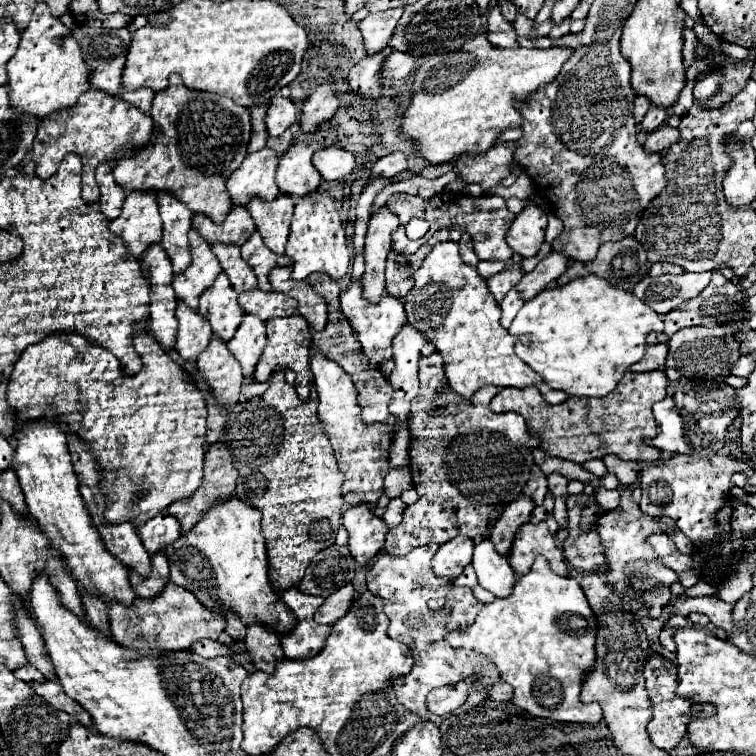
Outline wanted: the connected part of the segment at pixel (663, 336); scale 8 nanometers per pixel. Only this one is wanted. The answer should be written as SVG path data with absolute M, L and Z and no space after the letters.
M714 272L712 280L710 280L710 286L700 292L696 298L690 298L688 302L682 302L676 310L668 312L664 316L664 332L660 334L648 334L646 342L652 346L652 344L660 344L660 342L668 342L670 336L674 332L678 332L680 328L686 328L686 326L716 326L716 324L724 324L724 320L728 320L732 314L736 312L742 312L744 310L744 292L740 290L738 284L734 284L732 280L726 280L720 272Z

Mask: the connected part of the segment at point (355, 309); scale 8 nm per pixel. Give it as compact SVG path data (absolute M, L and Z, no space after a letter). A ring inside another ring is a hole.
M360 280L352 282L350 288L340 294L340 310L352 324L352 330L354 330L358 342L362 344L362 350L364 350L370 366L380 368L384 362L388 362L392 358L392 340L400 332L400 328L406 324L406 312L404 312L402 302L396 300L394 296L384 296L382 302L374 304L374 306L366 306L366 304L368 302L364 302L362 292L360 292Z

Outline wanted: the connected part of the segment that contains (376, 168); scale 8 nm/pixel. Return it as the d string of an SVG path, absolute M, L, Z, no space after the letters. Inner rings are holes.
M392 152L384 158L378 158L378 162L372 166L370 178L366 180L364 186L368 186L374 178L394 178L396 174L404 172L408 168L408 160L406 156L402 156L402 152Z

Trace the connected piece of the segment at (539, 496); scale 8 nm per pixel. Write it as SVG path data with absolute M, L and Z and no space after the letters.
M532 466L532 474L530 474L530 480L528 484L524 486L522 490L526 496L530 496L536 504L540 504L548 492L548 480L546 480L546 474L538 468L538 466Z

